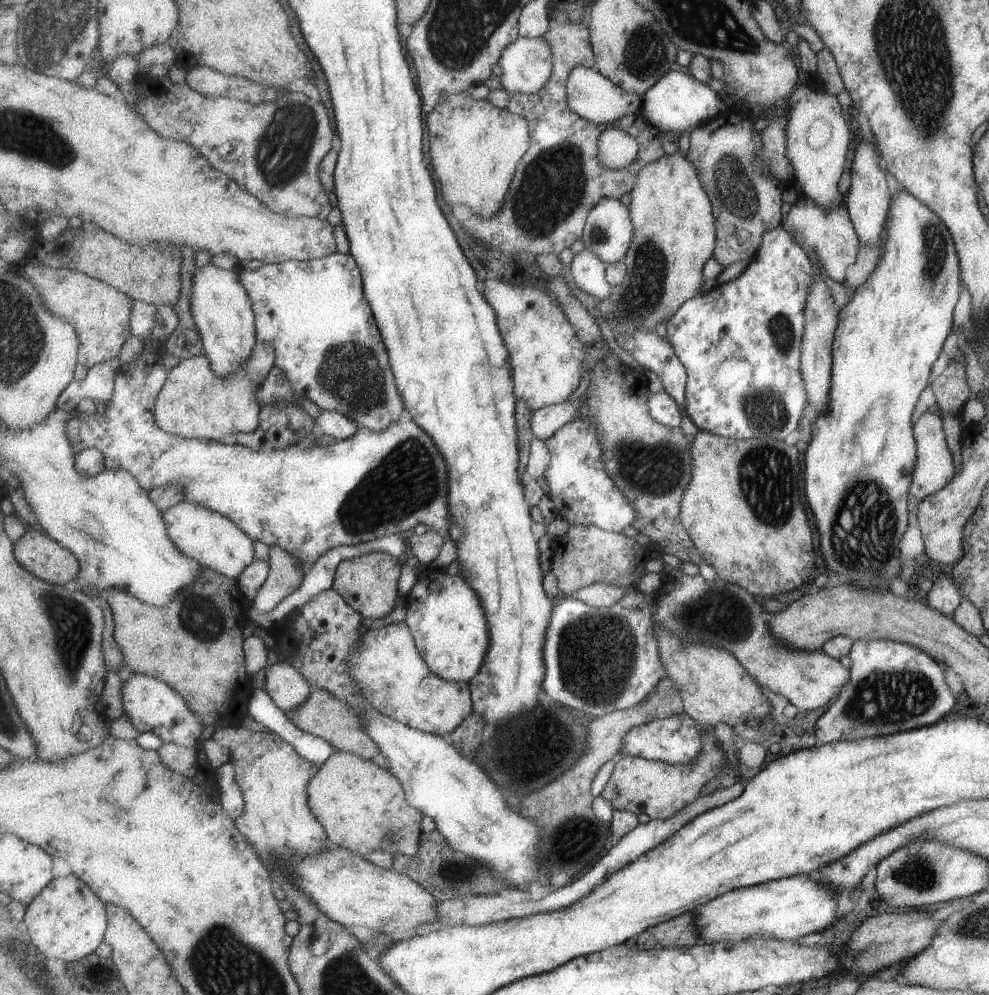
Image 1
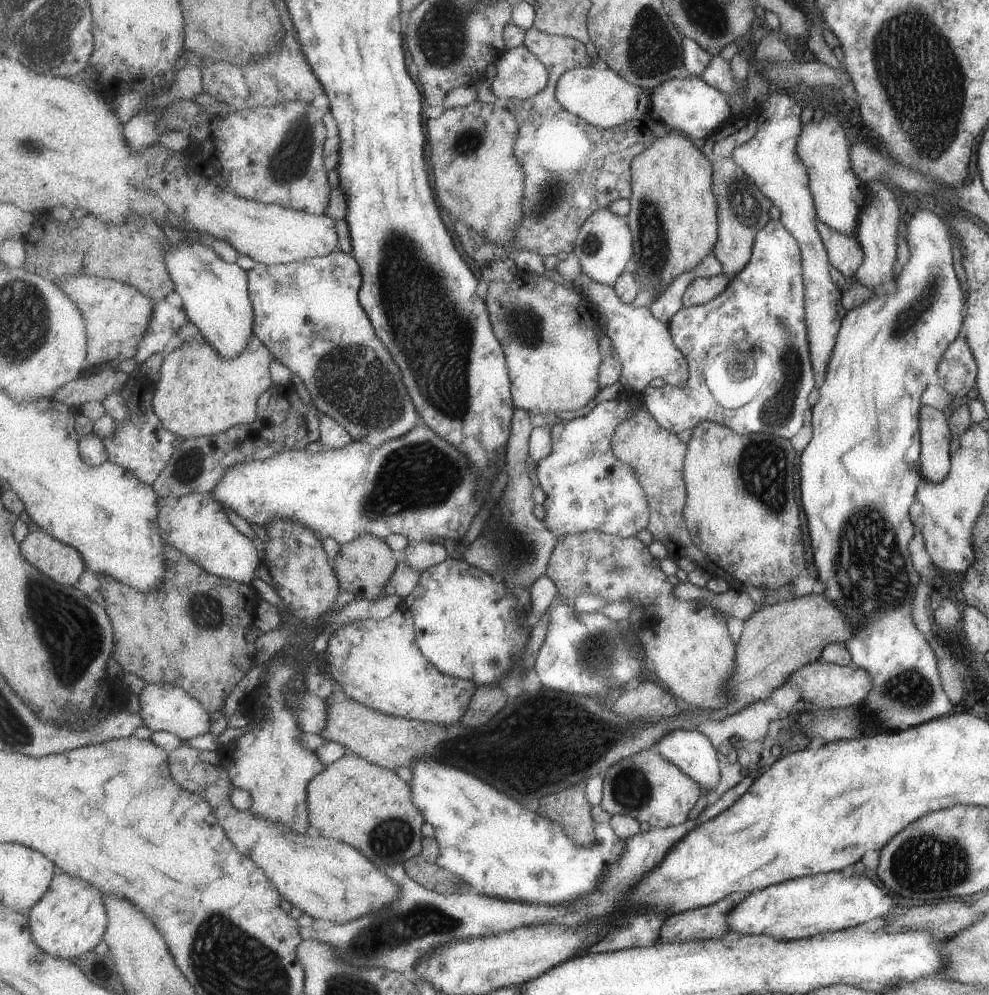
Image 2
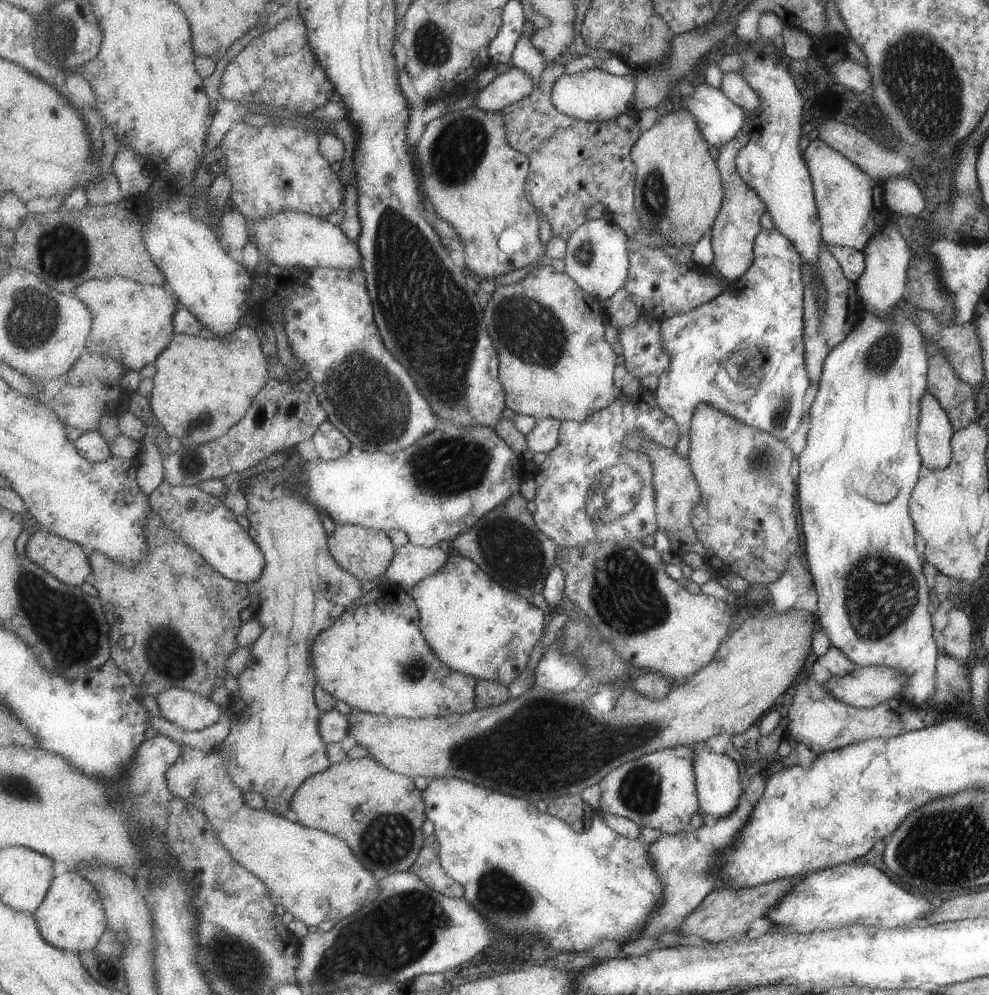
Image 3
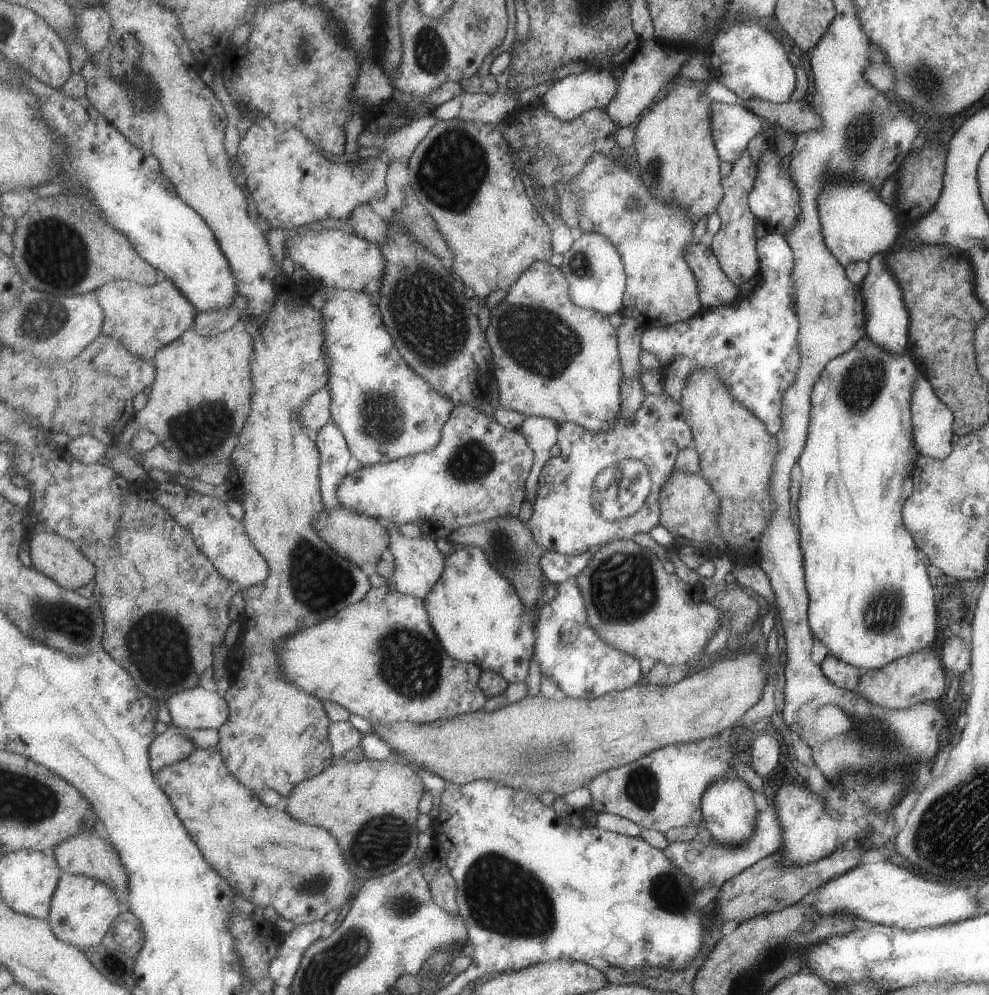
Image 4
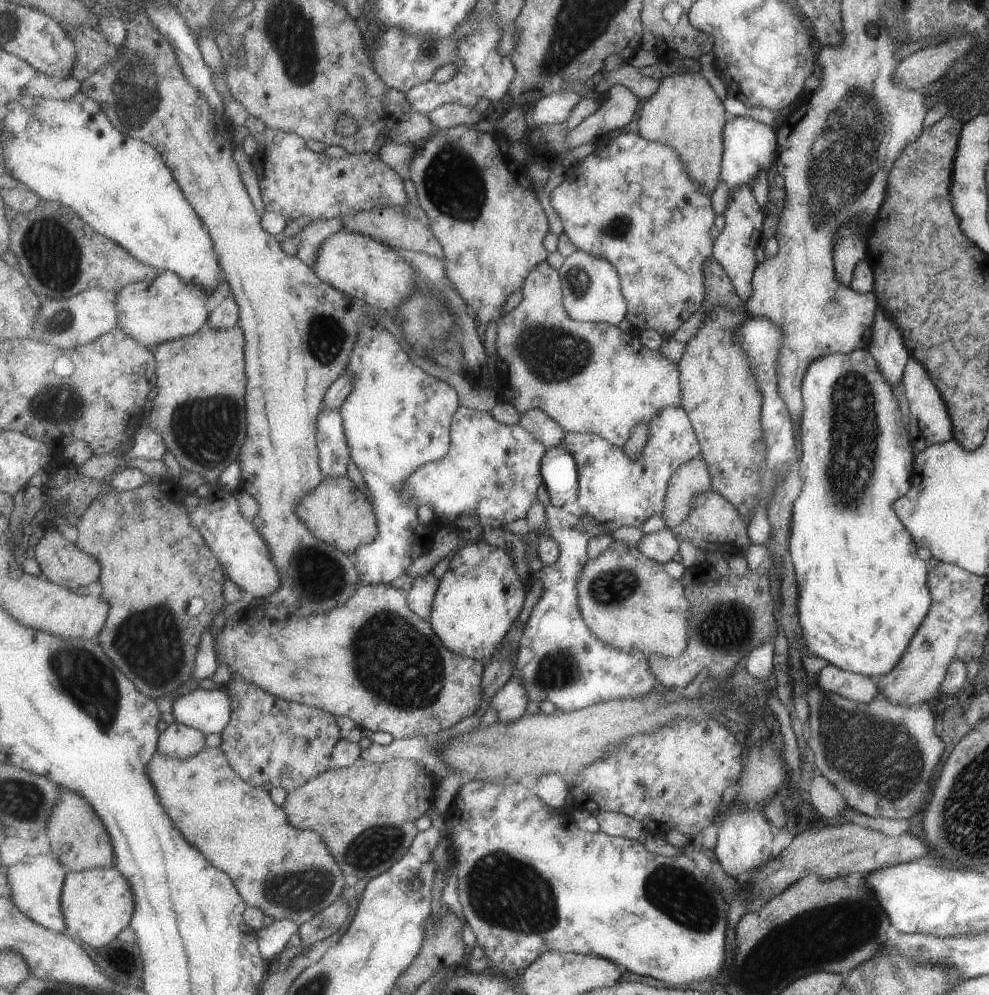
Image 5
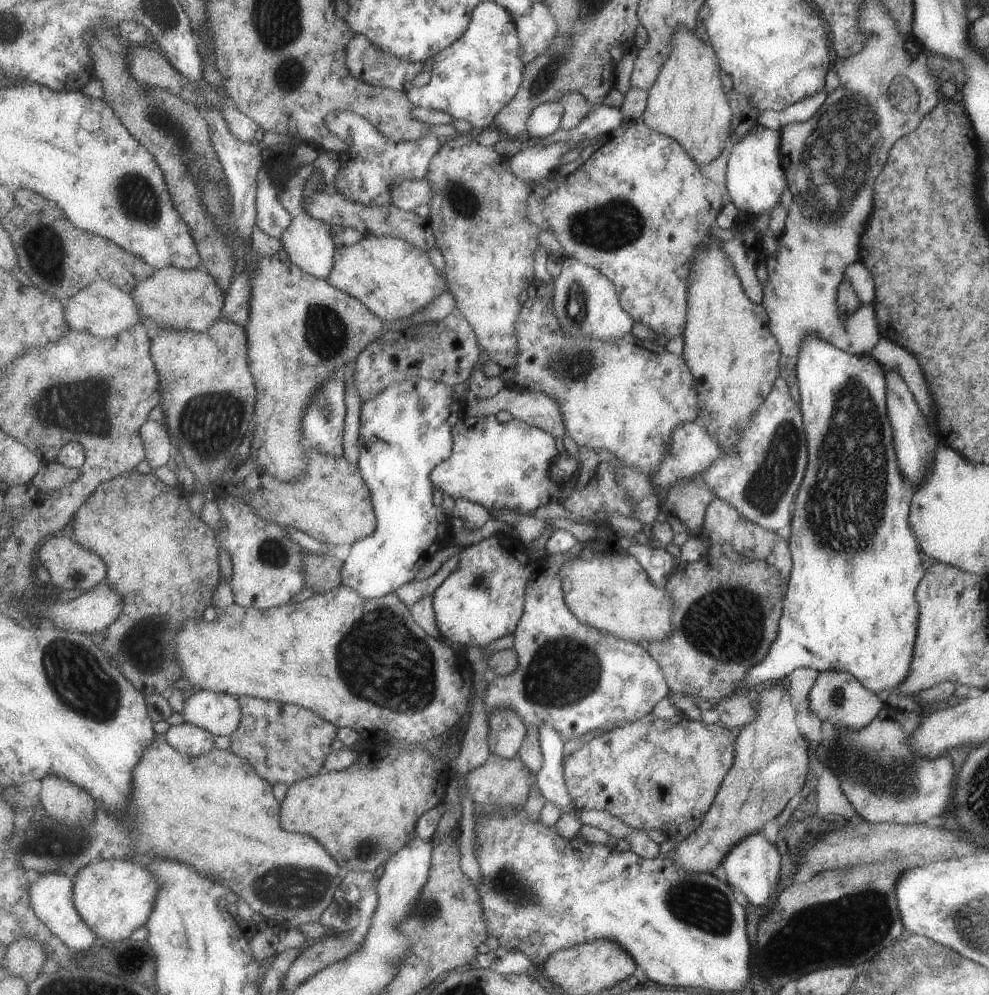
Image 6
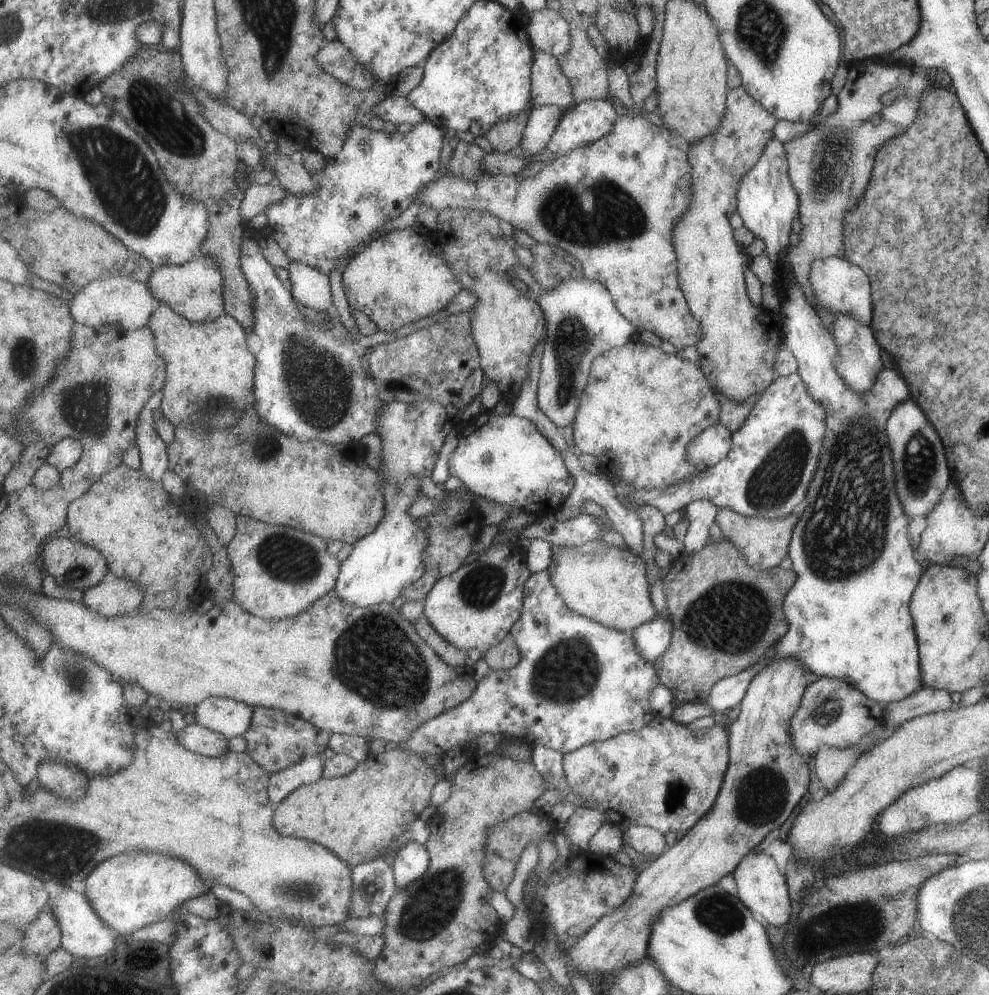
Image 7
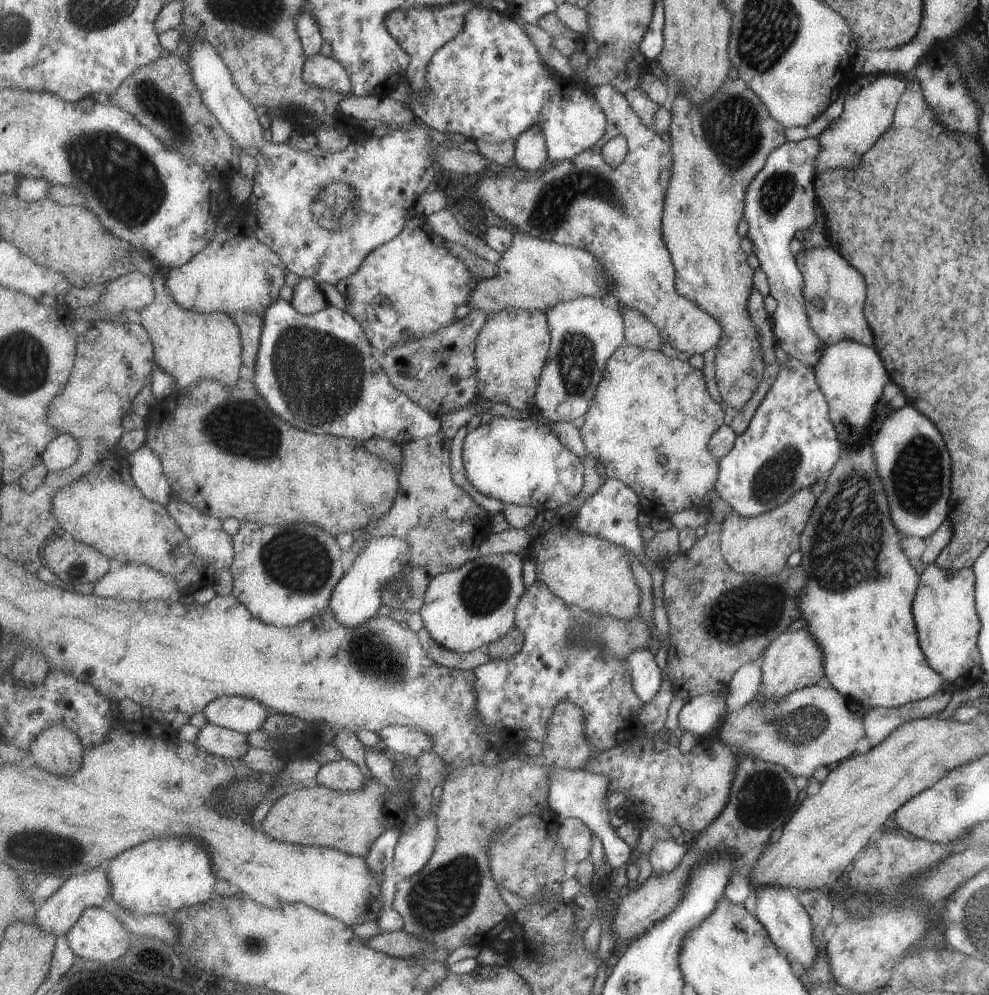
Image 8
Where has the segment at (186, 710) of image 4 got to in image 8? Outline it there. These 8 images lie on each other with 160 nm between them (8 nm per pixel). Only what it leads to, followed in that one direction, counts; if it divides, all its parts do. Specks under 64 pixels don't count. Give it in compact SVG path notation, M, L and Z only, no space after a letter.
M224 696L210 702L203 712L208 724L233 729L250 735L262 730L269 708L255 700Z

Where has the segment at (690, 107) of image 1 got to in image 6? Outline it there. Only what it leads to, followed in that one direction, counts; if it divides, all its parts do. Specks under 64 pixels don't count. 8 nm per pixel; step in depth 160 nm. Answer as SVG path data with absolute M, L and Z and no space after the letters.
M758 125L743 135L732 148L727 163L726 182L728 200L741 212L742 219L752 224L756 215L768 212L779 201L779 194L786 185L781 165L781 132Z

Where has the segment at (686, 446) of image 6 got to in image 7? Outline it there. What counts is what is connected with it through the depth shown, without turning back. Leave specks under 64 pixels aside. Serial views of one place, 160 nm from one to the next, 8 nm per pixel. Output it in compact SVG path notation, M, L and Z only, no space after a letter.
M720 422L707 427L698 441L690 440L688 460L691 463L699 461L704 467L716 465L731 452L732 438L731 429L728 429Z

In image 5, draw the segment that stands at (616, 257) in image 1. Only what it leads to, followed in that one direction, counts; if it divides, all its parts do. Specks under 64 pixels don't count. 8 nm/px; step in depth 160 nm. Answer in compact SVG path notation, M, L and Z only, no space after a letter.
M576 249L560 268L564 305L568 315L576 321L617 325L628 313L628 302L622 291L622 278L618 268L605 257Z

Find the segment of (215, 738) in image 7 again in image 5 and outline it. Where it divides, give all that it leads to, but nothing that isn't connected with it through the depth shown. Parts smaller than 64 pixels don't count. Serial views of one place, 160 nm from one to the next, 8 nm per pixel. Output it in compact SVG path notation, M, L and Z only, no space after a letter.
M173 722L160 734L158 752L172 759L190 759L207 746L206 738L196 728Z

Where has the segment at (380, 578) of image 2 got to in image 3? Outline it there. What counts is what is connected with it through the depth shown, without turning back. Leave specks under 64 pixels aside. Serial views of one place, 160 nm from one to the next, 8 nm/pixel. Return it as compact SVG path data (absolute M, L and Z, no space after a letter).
M339 524L333 534L328 534L330 552L347 572L355 574L362 580L374 580L383 577L391 567L391 560L395 556L396 547L385 530L356 526L355 524Z

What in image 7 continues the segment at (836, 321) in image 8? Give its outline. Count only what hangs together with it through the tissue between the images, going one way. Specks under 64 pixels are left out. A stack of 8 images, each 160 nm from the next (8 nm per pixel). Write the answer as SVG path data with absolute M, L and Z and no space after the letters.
M836 256L823 257L815 260L810 268L809 282L814 295L816 296L816 305L832 312L832 316L843 313L855 317L863 326L869 327L872 318L872 296L870 292L870 281L863 269L858 265L851 264L851 261Z

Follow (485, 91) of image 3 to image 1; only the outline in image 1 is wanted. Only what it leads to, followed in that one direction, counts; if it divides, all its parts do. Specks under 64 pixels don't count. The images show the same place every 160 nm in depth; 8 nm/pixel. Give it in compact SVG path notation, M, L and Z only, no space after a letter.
M519 37L503 53L501 84L509 94L539 92L554 71L554 52L545 37Z

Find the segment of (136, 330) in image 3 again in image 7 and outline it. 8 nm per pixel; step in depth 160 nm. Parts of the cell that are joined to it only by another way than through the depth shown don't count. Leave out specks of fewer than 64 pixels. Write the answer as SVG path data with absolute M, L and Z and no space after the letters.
M197 255L189 262L182 265L163 265L151 275L147 283L151 292L158 298L161 303L170 304L171 308L189 319L191 322L206 323L207 321L215 320L226 314L226 304L224 295L224 276L220 269L220 264L207 255Z

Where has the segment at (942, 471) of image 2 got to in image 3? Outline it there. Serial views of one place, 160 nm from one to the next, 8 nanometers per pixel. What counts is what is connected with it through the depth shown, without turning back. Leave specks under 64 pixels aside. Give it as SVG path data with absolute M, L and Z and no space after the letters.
M929 392L919 400L917 444L923 466L929 470L945 468L950 458L950 439L954 431L939 405Z

